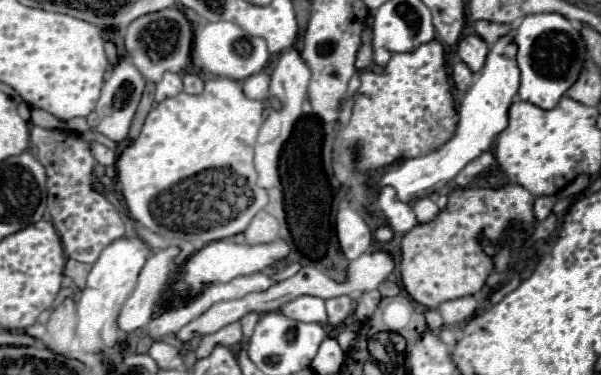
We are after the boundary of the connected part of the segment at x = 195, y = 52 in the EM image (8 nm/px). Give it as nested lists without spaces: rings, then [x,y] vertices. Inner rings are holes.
[[[208,22],[208,24],[198,26],[194,32],[192,56],[204,72],[212,76],[232,78],[232,80],[244,80],[252,74],[258,74],[270,58],[266,42],[262,38],[254,38],[246,34],[234,22]]]

